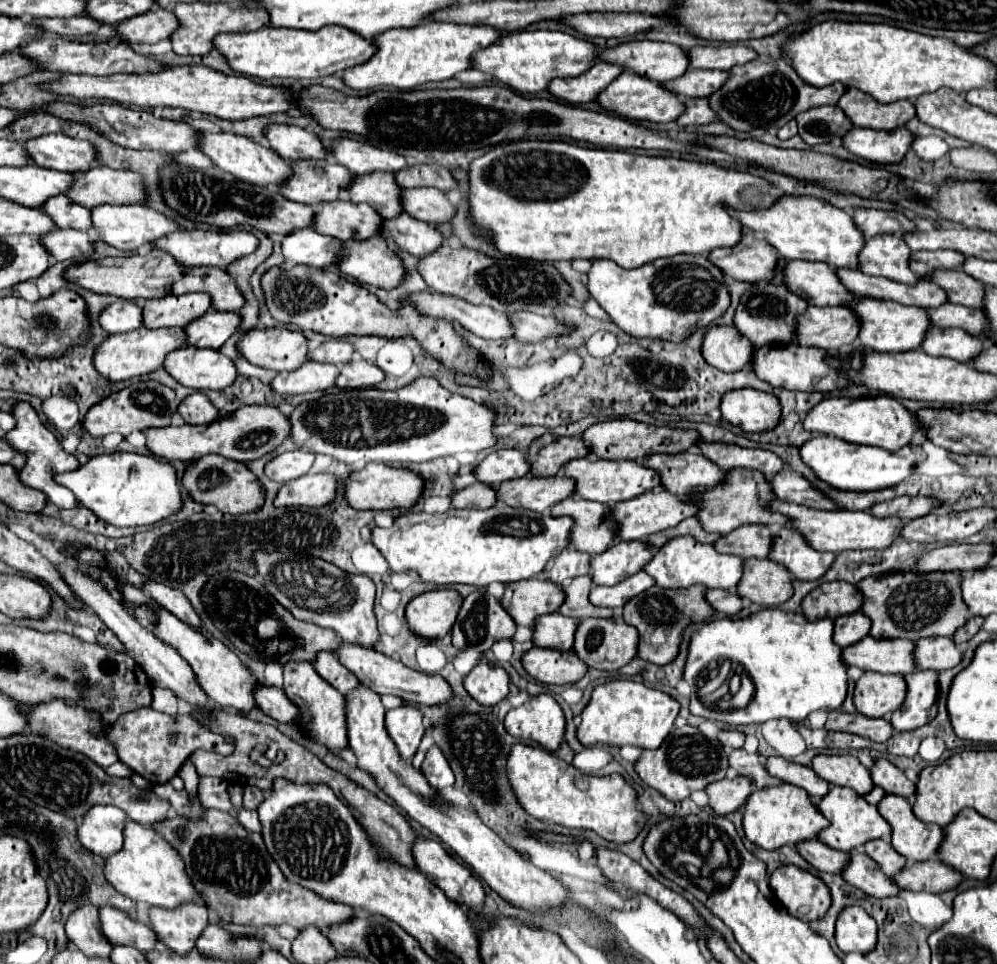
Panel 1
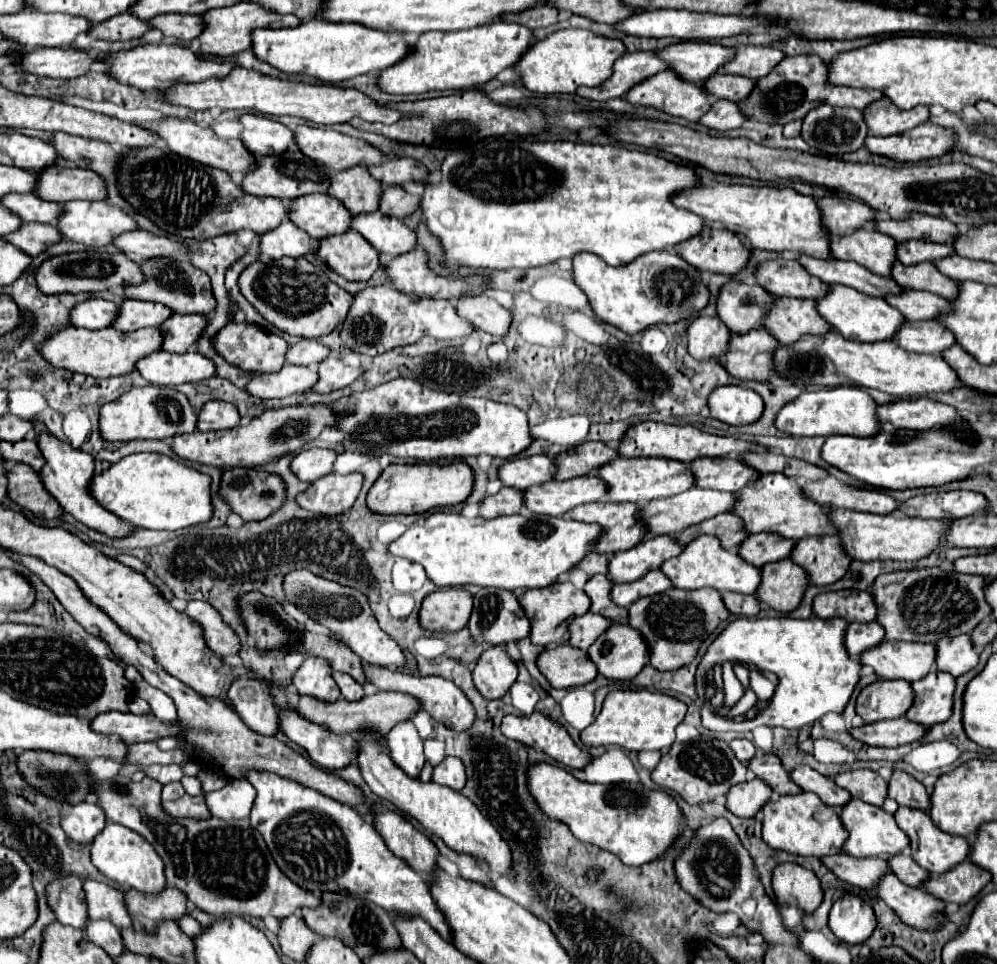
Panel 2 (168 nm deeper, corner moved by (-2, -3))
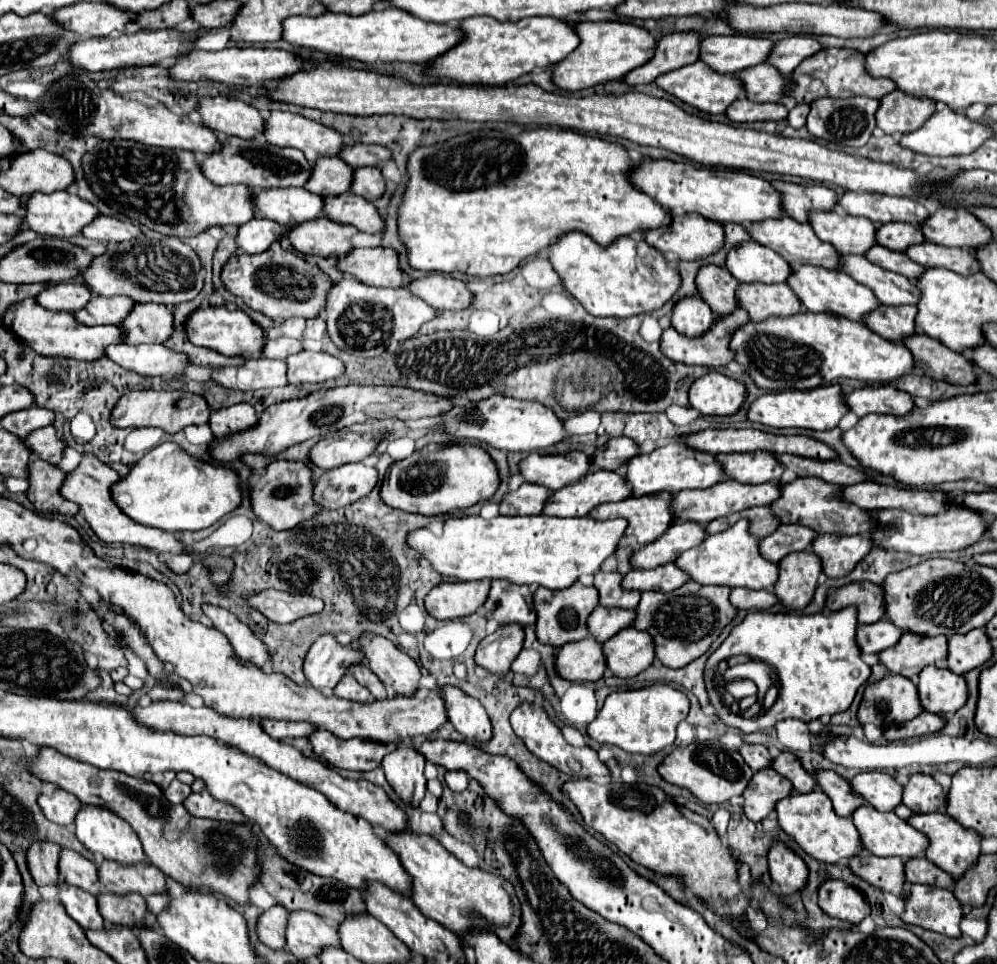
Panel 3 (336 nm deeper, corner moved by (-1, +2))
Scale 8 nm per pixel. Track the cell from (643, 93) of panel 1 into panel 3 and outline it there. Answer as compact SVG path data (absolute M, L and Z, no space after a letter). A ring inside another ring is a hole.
M697 61L693 65L685 65L681 69L675 69L675 71L669 71L665 73L663 77L655 79L655 83L665 89L667 93L679 97L681 101L701 109L701 111L707 111L707 113L725 113L727 107L737 101L741 95L745 95L745 87L741 83L739 77L735 75L721 75L717 71L711 71L709 65L705 65L703 61Z

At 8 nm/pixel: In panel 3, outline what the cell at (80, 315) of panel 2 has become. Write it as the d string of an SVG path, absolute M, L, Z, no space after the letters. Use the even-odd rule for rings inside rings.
M65 281L65 283L49 283L37 297L37 303L51 311L77 311L87 305L91 293L85 285Z

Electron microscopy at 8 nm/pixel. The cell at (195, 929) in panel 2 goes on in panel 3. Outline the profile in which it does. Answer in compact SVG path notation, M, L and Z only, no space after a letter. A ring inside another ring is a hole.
M151 895L151 897L145 897L145 903L147 903L148 909L146 922L152 925L157 917L157 913L167 909L169 899L167 899L167 895Z

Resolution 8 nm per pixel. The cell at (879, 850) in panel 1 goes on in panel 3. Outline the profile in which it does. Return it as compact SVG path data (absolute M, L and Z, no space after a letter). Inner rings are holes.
M925 857L907 861L905 875L907 875L907 883L923 883L923 885L933 885L941 889L953 889L953 883L955 883L955 877L951 877L949 873L945 873Z

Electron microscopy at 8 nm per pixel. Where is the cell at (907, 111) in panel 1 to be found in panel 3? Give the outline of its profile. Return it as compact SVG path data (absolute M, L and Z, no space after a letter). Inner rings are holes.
M893 91L881 99L877 125L889 135L905 135L919 129L935 111L935 101L927 97L909 97L903 91Z

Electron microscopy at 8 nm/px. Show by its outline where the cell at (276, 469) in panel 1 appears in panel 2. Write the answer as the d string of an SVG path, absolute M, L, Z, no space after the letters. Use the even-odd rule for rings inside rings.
M312 448L312 450L304 450L300 452L292 464L290 470L302 480L302 482L314 482L326 474L330 474L332 464L336 460L336 452L334 450L320 450L320 448Z

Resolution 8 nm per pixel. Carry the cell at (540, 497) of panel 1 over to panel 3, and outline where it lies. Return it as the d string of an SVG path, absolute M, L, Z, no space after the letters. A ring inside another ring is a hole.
M591 471L581 481L555 491L547 505L545 515L553 517L587 517L591 509L609 501L623 501L631 497L631 489L623 481L623 475L615 471Z

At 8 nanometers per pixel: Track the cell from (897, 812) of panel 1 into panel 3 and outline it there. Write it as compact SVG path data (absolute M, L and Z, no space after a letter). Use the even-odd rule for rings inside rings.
M929 813L929 815L913 815L909 819L909 825L919 829L921 833L925 833L929 837L929 849L927 849L927 859L933 861L937 867L941 867L943 871L951 873L953 877L961 877L981 855L981 835L973 829L967 829L963 825L959 825L953 817L949 817L947 813Z

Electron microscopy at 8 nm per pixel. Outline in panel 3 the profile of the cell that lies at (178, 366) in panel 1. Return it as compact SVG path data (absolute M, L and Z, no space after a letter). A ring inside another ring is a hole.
M107 345L107 357L121 365L123 369L141 373L141 375L181 375L189 359L181 353L175 353L163 345Z

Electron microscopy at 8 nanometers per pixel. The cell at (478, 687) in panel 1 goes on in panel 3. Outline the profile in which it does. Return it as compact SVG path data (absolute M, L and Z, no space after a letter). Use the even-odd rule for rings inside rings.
M499 625L495 633L487 635L475 653L477 665L491 673L507 673L513 657L523 649L523 627L521 625Z

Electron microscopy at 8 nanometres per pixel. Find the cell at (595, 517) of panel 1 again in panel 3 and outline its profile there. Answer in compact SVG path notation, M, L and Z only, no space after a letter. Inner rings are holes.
M651 493L651 497L631 497L619 503L603 503L591 511L593 519L615 519L623 517L629 521L627 535L635 535L639 547L653 543L661 537L671 521L671 509L667 509L667 501L671 493Z

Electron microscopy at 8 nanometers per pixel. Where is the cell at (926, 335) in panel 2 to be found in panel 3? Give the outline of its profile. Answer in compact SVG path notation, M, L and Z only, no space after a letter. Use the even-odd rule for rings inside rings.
M879 305L879 309L875 309L871 317L867 317L865 327L869 327L871 331L879 333L889 341L901 343L905 335L915 333L915 315L917 315L915 305L899 305L899 307Z

